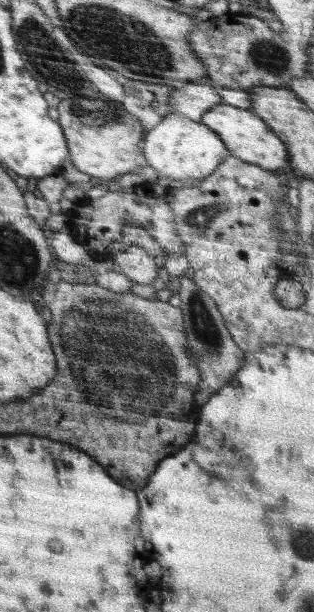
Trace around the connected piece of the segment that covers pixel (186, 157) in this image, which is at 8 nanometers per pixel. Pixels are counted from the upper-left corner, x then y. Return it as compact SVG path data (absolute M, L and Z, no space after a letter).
M174 112L166 115L150 130L141 147L143 159L148 167L155 169L161 177L167 177L172 181L203 180L230 156L228 146L213 128Z

